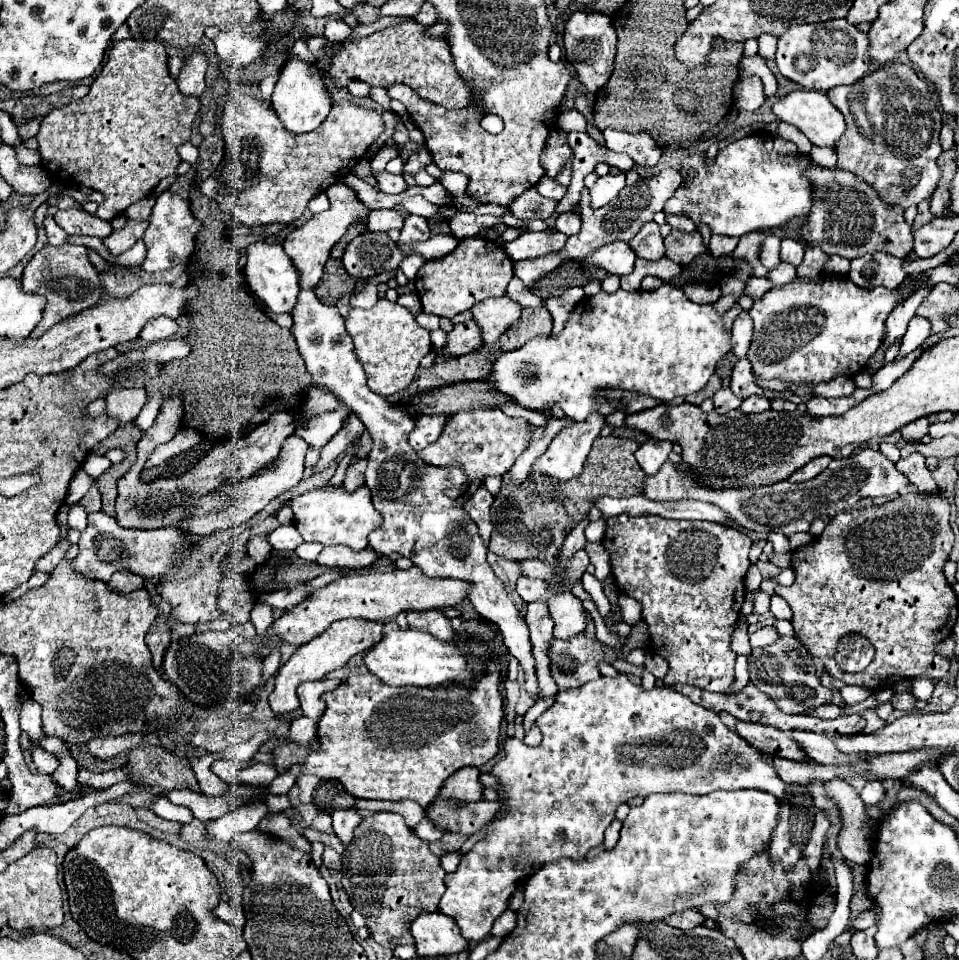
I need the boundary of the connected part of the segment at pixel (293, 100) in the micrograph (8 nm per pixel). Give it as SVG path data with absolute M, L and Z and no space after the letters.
M292 56L282 66L282 70L278 74L274 94L272 94L272 108L280 116L284 128L288 128L294 134L316 130L322 124L322 120L328 116L330 106L332 106L330 88L324 82L322 70L314 62L308 62L304 58Z

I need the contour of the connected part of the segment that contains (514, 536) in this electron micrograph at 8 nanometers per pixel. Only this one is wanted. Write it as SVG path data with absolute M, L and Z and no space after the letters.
M600 436L594 440L592 452L584 462L584 470L578 478L566 480L564 484L552 484L552 480L536 474L518 486L502 486L492 502L492 538L490 552L514 560L542 560L552 564L562 550L562 544L570 530L588 516L596 498L630 498L642 494L644 472L636 464L634 452L638 442L630 438Z

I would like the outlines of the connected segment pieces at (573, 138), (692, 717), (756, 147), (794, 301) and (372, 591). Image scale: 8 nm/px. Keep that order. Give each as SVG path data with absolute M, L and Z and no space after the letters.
M568 132L568 144L570 148L574 150L574 172L572 172L572 182L570 182L570 188L566 192L566 196L558 202L556 206L556 214L548 216L544 222L548 226L554 226L556 224L556 218L562 214L562 212L568 212L572 210L578 200L580 200L580 190L582 190L582 180L586 174L594 172L594 166L598 162L606 162L608 166L616 166L620 168L622 172L628 172L632 166L634 166L634 160L628 156L628 154L618 154L618 152L612 152L608 150L606 146L600 146L594 138L590 138L586 132Z
M618 674L616 678L600 678L600 680L594 680L594 682L586 682L584 686L576 688L576 690L560 690L556 694L556 700L554 704L538 716L536 720L536 726L540 728L542 732L542 744L538 748L530 748L526 746L522 740L518 738L508 738L506 740L506 756L492 768L492 774L498 776L500 784L504 786L504 798L500 798L500 812L494 816L494 820L488 824L488 836L478 842L470 852L466 852L456 868L456 872L452 874L446 874L446 892L440 900L440 910L448 916L452 916L456 920L456 924L460 926L460 932L462 936L468 940L468 942L480 942L484 940L488 934L490 934L490 928L494 924L500 914L508 908L508 900L510 900L514 890L518 888L518 884L522 882L522 878L526 876L526 870L528 872L534 872L534 868L540 868L542 864L546 862L556 862L560 858L572 858L572 860L582 860L590 848L602 844L604 840L604 830L610 826L610 822L614 820L614 812L620 804L628 802L630 798L646 798L650 794L656 794L656 792L686 792L686 794L710 794L714 790L738 790L738 788L760 788L760 790L768 790L770 794L774 794L778 800L784 798L784 792L786 792L786 784L778 778L778 774L774 772L772 766L764 764L764 760L760 760L760 752L750 746L744 738L740 738L736 732L728 730L722 720L718 718L718 714L694 704L686 694L682 692L676 692L674 688L668 688L668 686L654 686L652 690L644 690L642 686L636 686L632 684L626 674Z
M758 132L728 144L714 160L712 166L704 164L704 156L694 154L684 160L680 172L686 180L688 168L696 170L696 178L684 184L672 200L664 206L666 214L686 214L696 224L702 220L710 226L712 234L744 236L748 232L780 228L798 216L812 210L812 182L806 176L812 160L810 156L796 154L784 156L774 148L774 138L768 132Z
M822 274L818 278L794 278L784 288L768 290L748 312L754 320L754 338L748 350L752 372L784 382L822 382L834 376L850 376L864 370L886 334L886 318L902 294L920 286L920 274L910 274L900 288L860 288L846 276Z
M412 566L408 570L394 570L394 572L370 572L370 574L348 574L326 588L320 588L314 592L312 598L304 600L296 608L288 610L282 618L278 618L270 626L270 634L276 634L280 642L290 642L294 646L300 646L304 642L310 642L312 638L320 636L330 628L332 622L344 620L344 618L364 618L364 620L392 620L406 608L412 610L432 610L432 608L444 608L444 606L460 606L464 600L468 600L468 594L472 590L470 582L454 580L454 578L430 578L426 576L418 566Z

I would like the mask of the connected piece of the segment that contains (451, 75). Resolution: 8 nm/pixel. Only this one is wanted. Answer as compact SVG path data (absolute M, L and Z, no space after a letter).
M406 20L398 26L384 28L366 38L340 44L334 48L334 60L330 72L336 76L338 86L346 86L348 78L358 78L370 86L382 86L382 88L386 88L392 82L404 82L412 86L420 98L432 100L448 110L464 108L470 98L470 88L456 74L448 44L440 38L426 38L422 36L422 32L424 26Z

